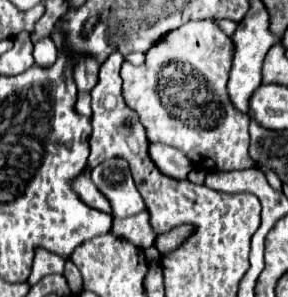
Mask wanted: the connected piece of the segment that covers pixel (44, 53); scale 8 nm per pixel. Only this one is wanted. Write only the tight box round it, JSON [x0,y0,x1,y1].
[33,37,57,67]

